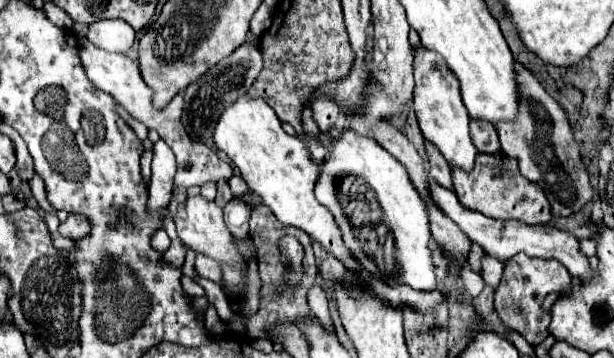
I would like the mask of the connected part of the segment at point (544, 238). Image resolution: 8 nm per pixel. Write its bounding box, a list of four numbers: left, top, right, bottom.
[431,185,595,283]

